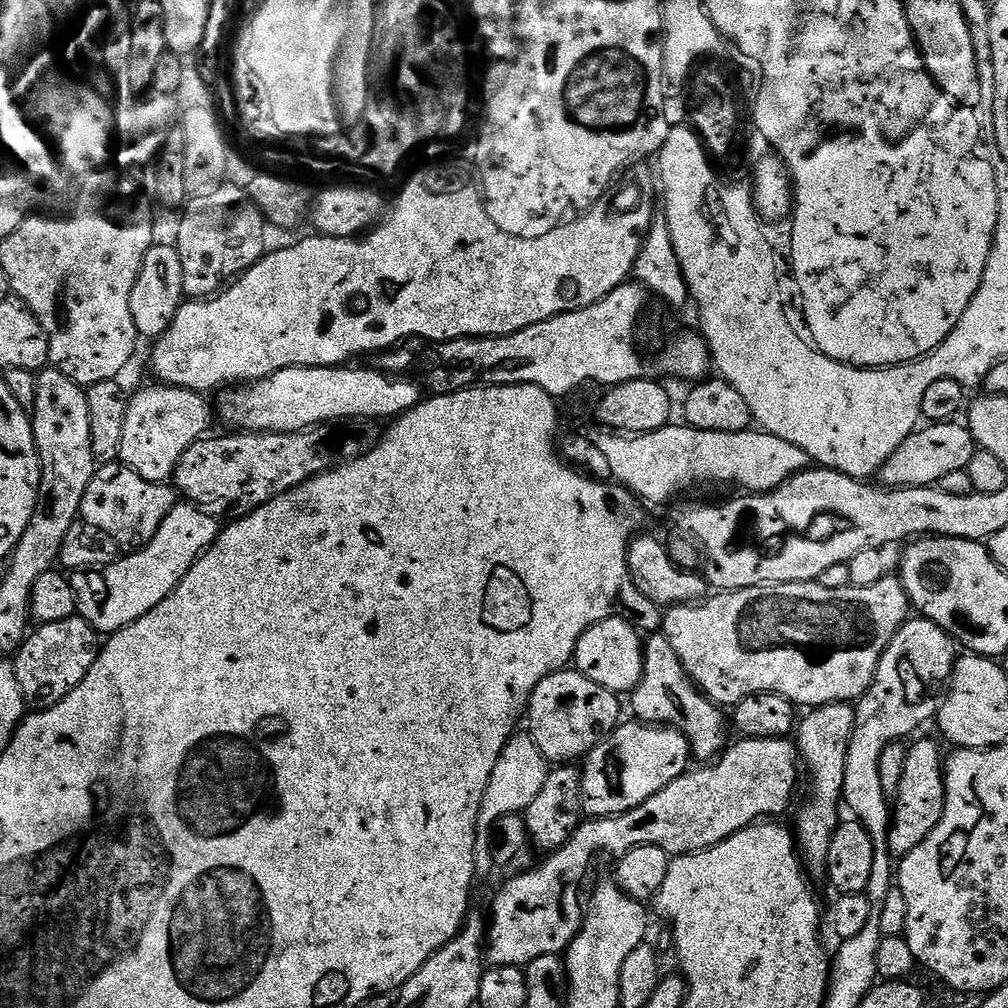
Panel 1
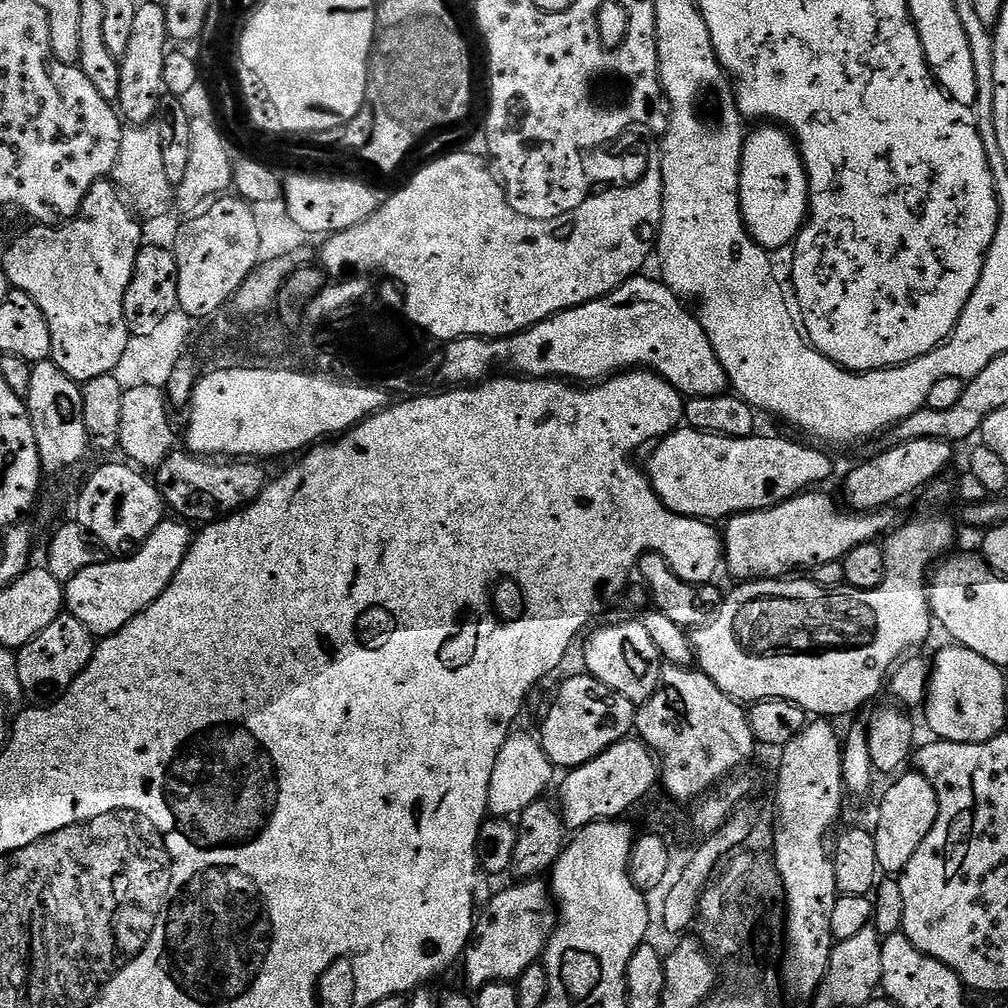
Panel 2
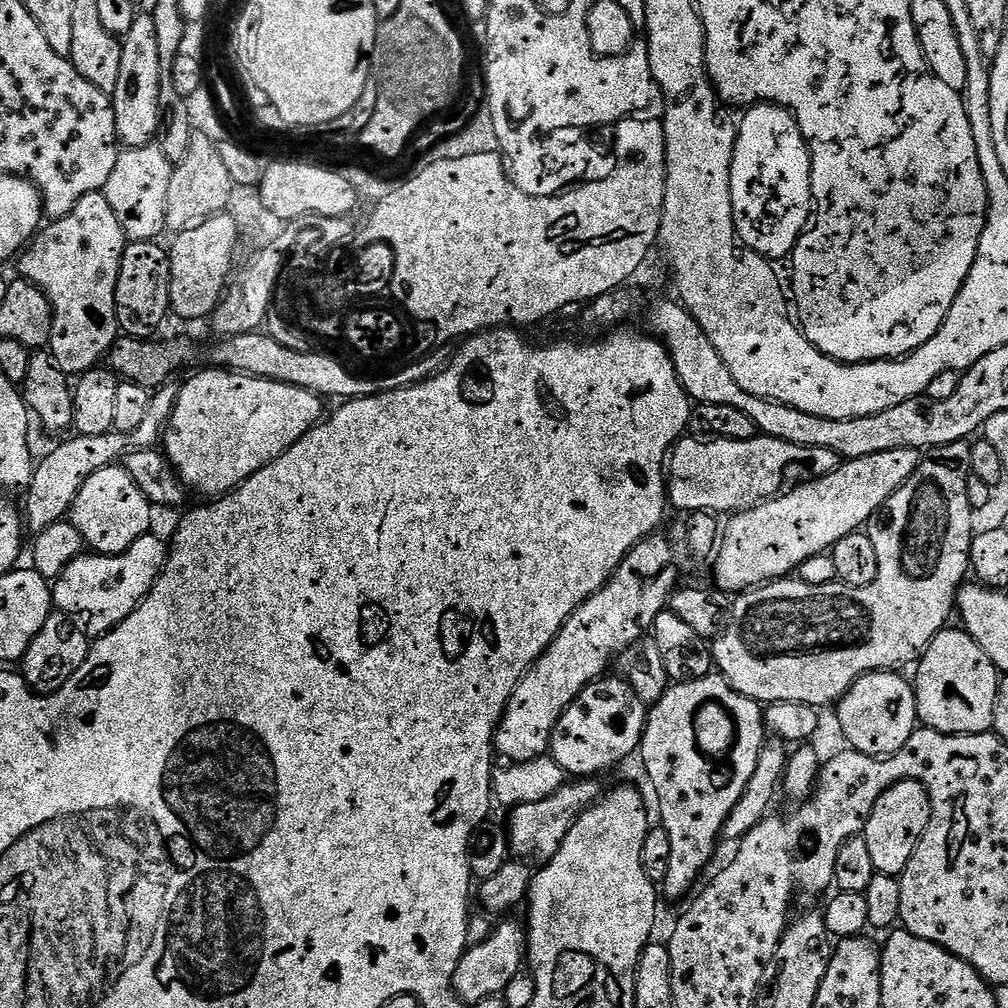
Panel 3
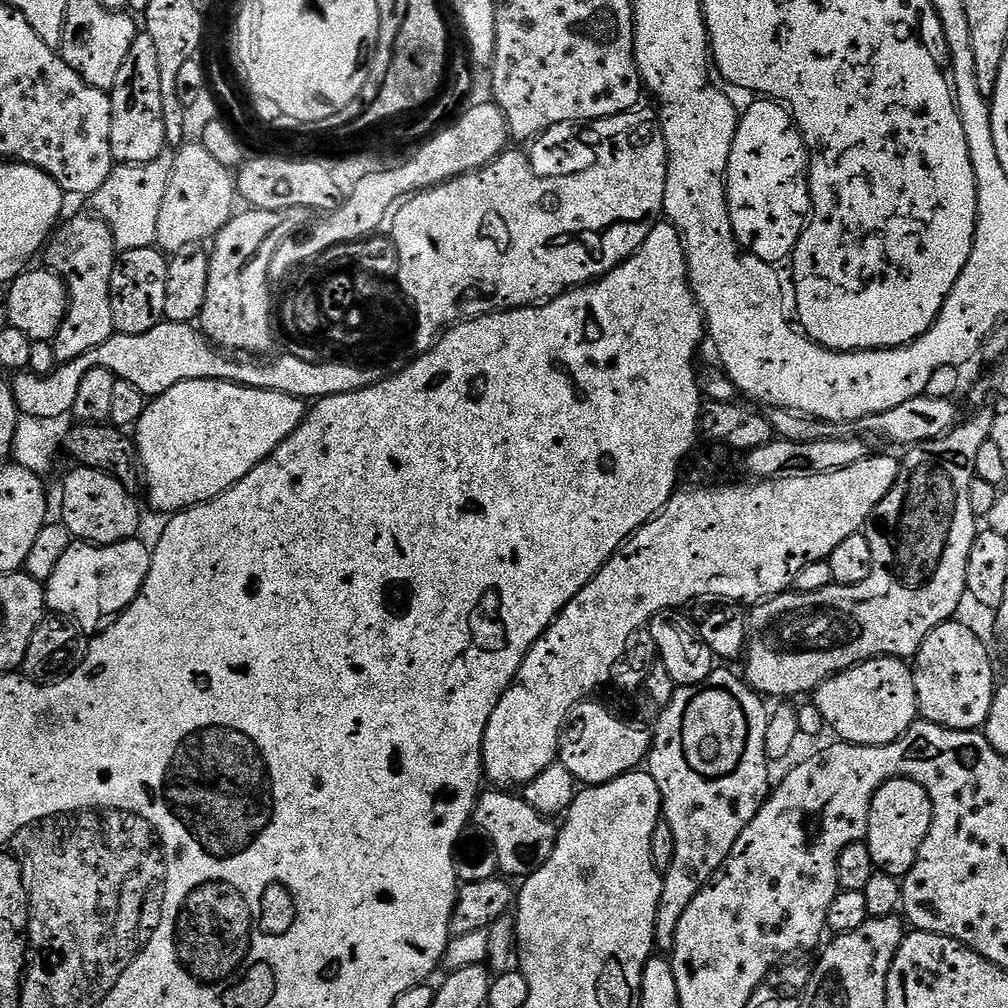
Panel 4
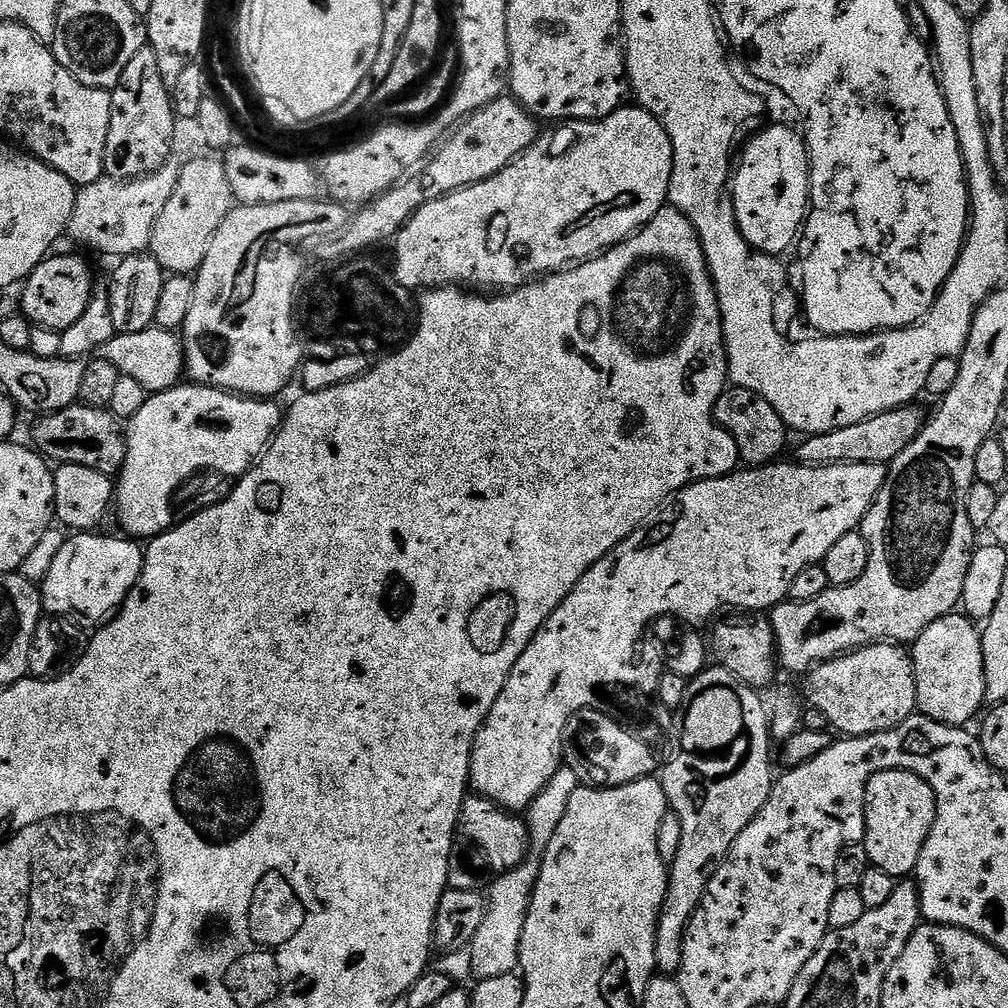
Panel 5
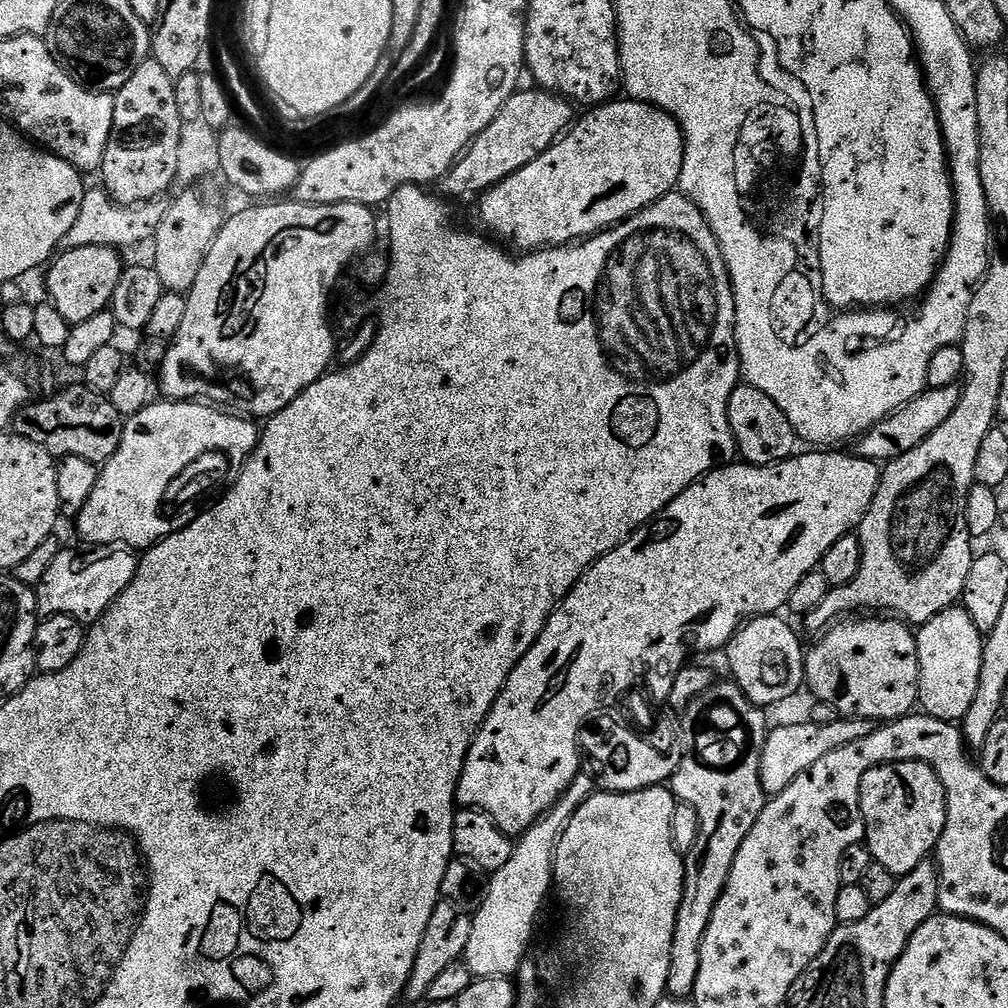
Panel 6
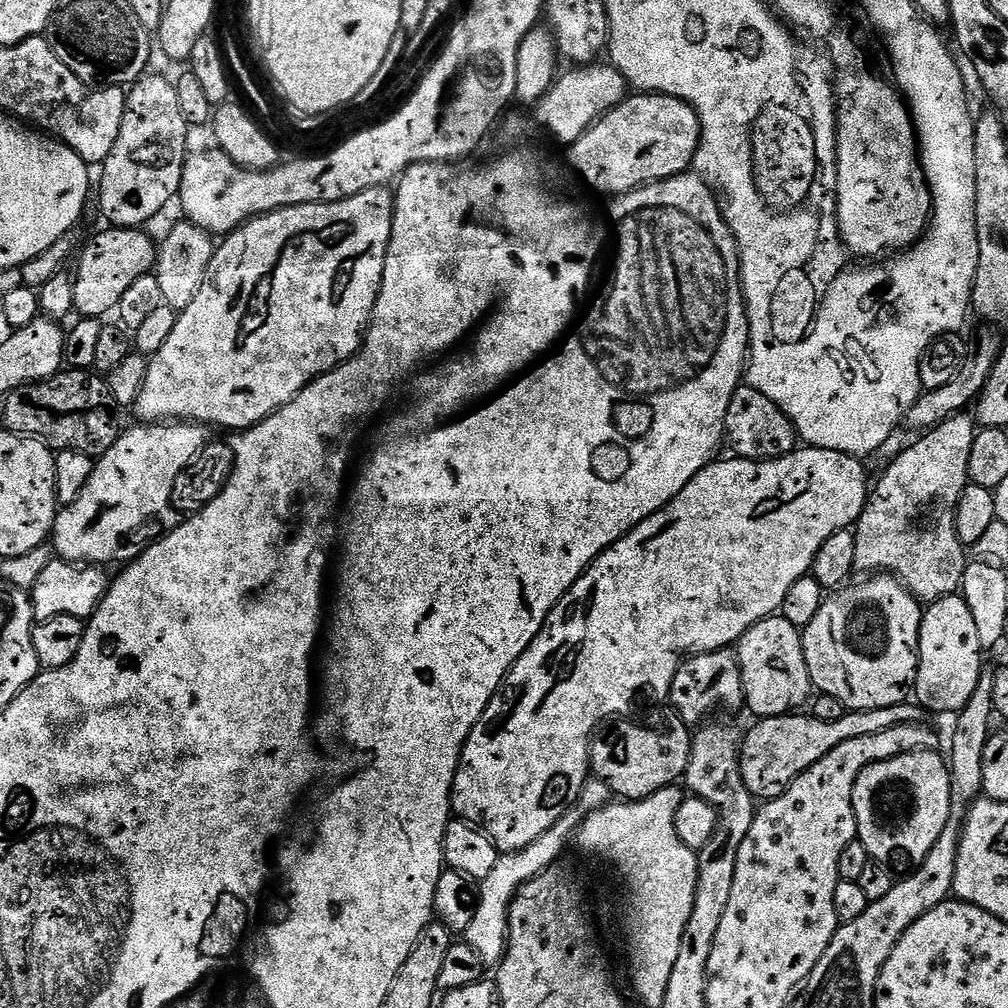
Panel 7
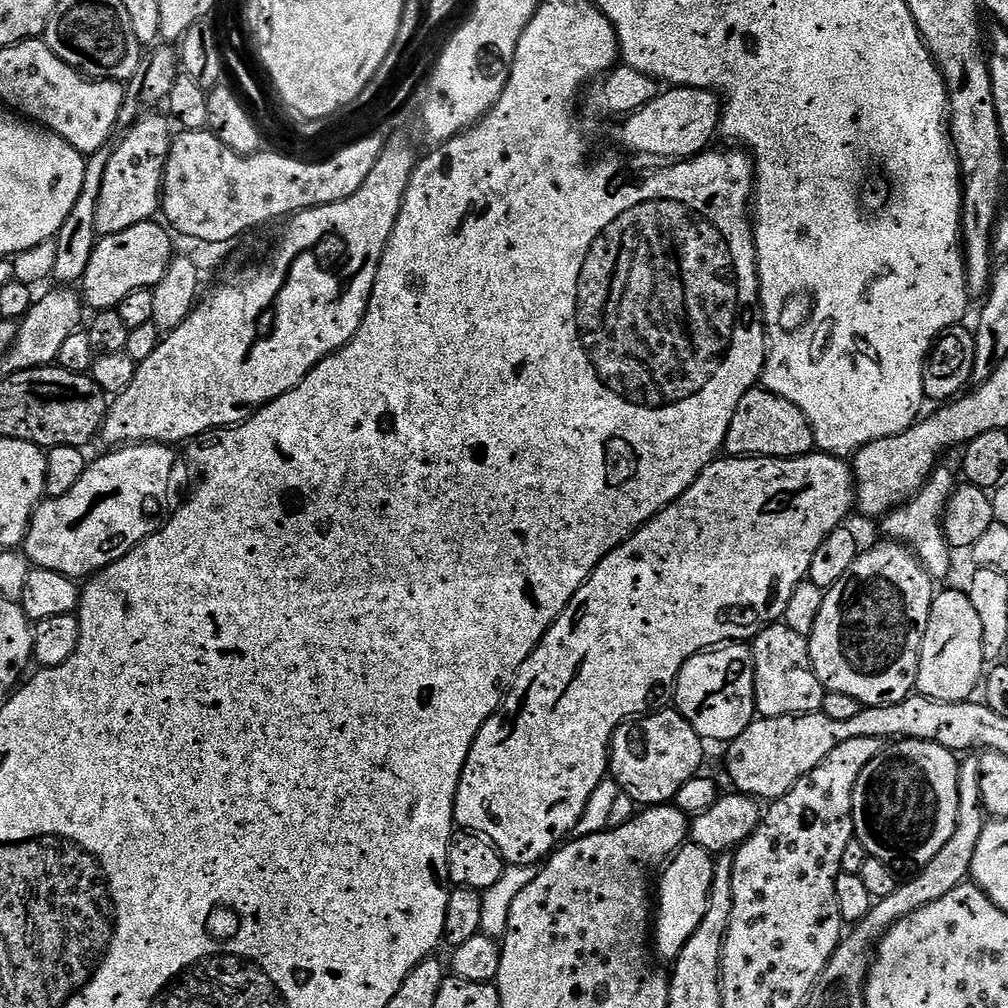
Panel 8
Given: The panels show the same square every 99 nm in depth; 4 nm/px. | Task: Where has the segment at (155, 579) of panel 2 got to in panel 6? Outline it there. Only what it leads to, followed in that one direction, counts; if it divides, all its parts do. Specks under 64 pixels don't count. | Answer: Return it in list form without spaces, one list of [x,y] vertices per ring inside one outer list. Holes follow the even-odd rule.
[[[104,546],[99,550],[84,551],[88,552],[75,552],[65,547],[54,562],[50,562],[50,570],[42,574],[40,583],[34,588],[36,607],[41,617],[66,614],[85,626],[91,626],[120,597],[122,590],[130,586],[138,560],[129,549],[120,546],[113,550]]]

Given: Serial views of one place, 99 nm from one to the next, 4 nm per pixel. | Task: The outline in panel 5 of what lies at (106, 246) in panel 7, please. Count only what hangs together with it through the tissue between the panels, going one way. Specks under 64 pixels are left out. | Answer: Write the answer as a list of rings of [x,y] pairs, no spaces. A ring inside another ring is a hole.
[[[49,255],[43,260],[28,279],[23,281],[20,292],[20,308],[22,315],[31,320],[38,328],[48,328],[51,332],[62,333],[82,314],[86,314],[86,306],[90,306],[94,285],[92,285],[92,268],[80,256]]]

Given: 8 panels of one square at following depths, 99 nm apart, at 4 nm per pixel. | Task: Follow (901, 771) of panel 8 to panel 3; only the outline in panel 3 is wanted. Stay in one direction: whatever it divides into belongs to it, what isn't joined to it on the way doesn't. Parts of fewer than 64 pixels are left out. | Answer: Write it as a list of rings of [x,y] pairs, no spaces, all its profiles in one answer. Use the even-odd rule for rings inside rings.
[[[900,780],[876,798],[862,833],[877,872],[903,877],[908,863],[916,856],[916,847],[929,835],[934,823],[928,791],[916,780]]]

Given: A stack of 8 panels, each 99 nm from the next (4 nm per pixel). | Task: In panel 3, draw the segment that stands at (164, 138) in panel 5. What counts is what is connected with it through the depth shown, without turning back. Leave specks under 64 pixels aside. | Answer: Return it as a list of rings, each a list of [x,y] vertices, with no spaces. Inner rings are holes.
[[[138,14],[134,26],[122,37],[122,62],[118,66],[118,86],[112,91],[112,109],[117,141],[124,148],[141,148],[160,135],[160,59],[158,33],[150,14]]]

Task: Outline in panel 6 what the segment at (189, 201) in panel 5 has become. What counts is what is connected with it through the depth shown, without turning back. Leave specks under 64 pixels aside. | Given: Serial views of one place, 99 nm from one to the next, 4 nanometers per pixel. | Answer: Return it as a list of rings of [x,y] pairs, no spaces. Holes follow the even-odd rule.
[[[195,186],[179,193],[176,201],[165,207],[164,217],[154,237],[156,244],[156,261],[154,267],[158,278],[162,278],[162,286],[170,292],[187,294],[198,282],[198,270],[202,270],[202,262],[206,262],[206,254],[210,246],[214,246],[214,238],[222,230],[226,219],[224,200],[216,188]]]

